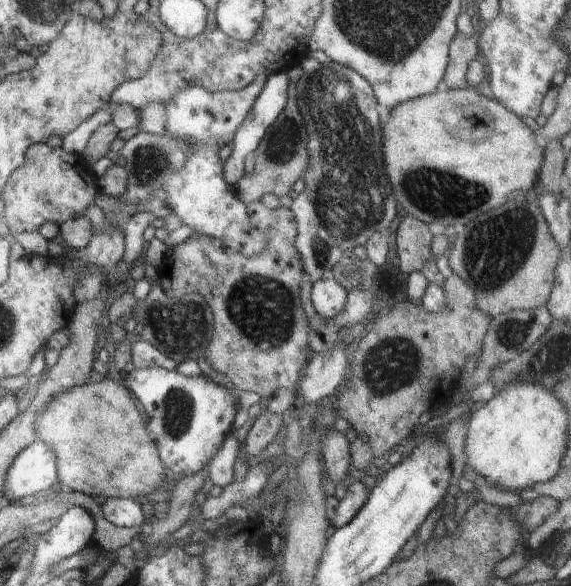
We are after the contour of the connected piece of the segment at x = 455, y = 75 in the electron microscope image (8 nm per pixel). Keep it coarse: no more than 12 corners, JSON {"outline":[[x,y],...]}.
{"outline":[[458,33],[449,44],[445,83],[468,88],[466,73],[479,44]]}

